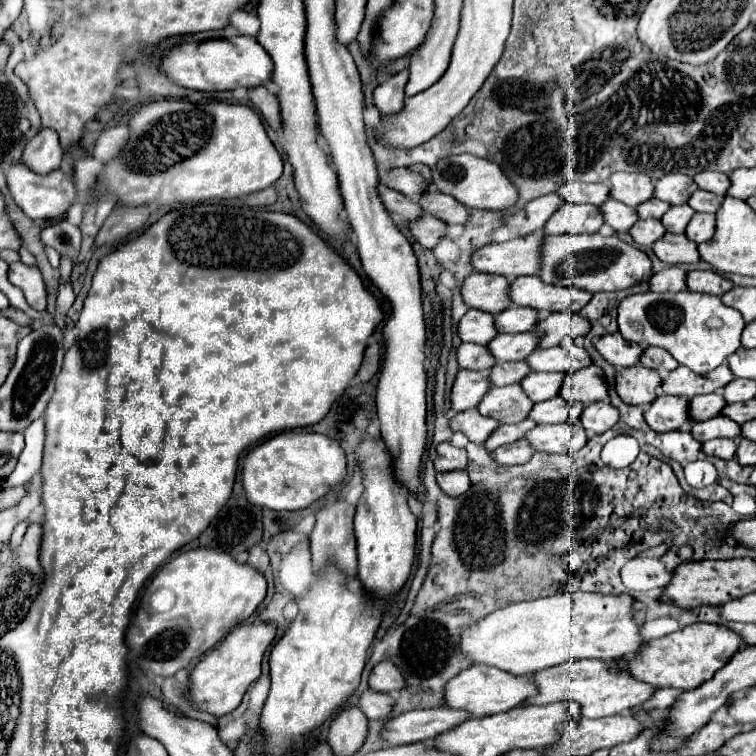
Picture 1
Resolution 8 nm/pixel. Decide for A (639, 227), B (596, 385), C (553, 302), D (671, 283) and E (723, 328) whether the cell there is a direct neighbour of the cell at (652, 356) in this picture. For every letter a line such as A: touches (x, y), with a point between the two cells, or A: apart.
A: apart
B: apart
C: apart
D: apart
E: touches (665, 350)

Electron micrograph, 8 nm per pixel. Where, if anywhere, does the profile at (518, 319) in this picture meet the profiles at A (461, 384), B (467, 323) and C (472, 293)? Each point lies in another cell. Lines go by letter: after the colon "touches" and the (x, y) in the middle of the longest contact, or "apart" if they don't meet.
A: apart
B: touches (495, 325)
C: touches (502, 311)

